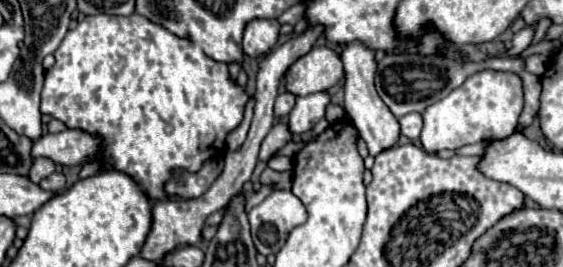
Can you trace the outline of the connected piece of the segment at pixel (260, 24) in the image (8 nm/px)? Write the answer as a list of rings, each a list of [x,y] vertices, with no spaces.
[[[253,20],[245,28],[243,50],[247,56],[265,56],[279,40],[281,24],[277,20]]]

